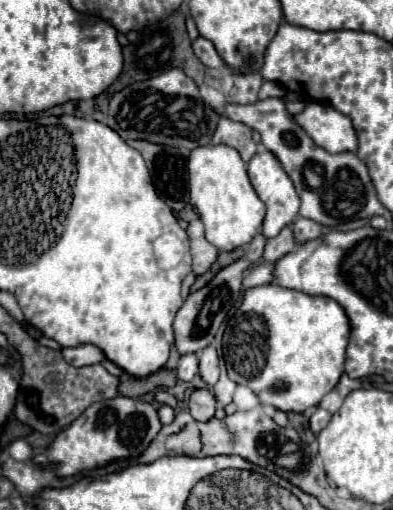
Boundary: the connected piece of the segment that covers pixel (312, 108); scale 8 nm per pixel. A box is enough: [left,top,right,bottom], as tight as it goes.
[293,102,357,152]

